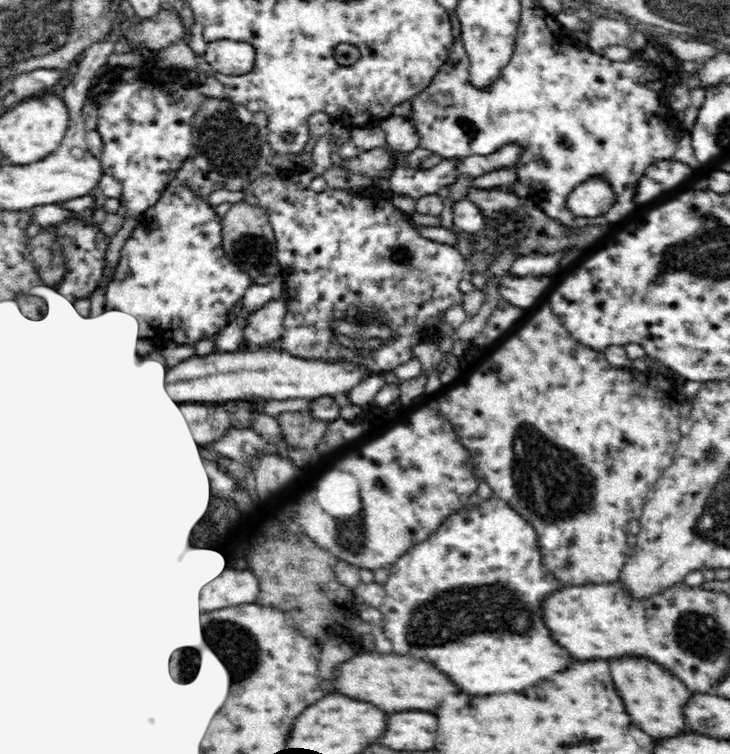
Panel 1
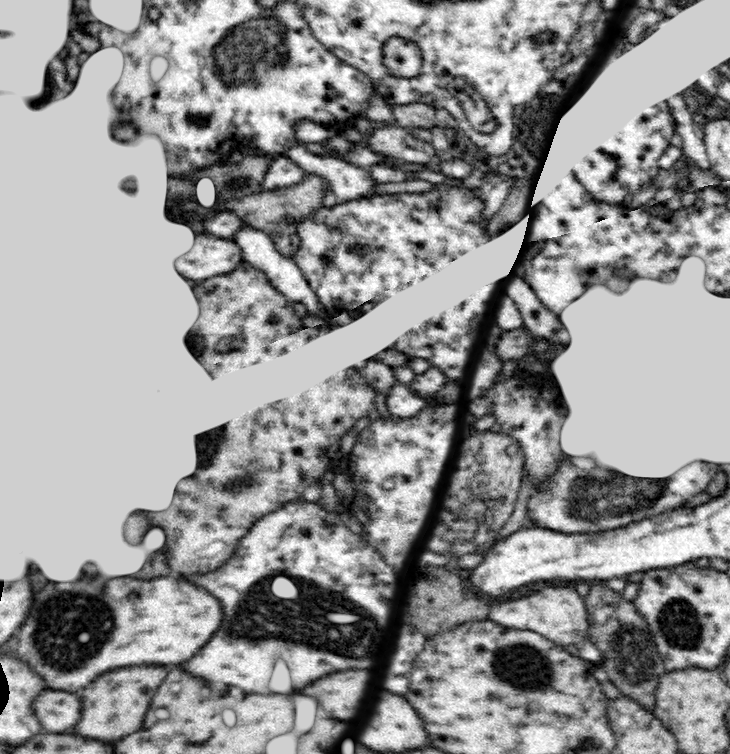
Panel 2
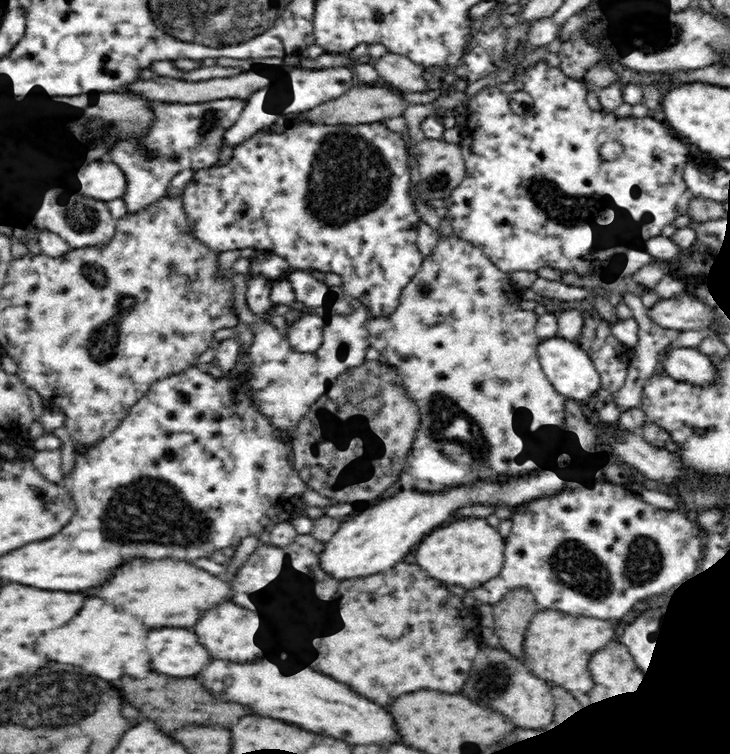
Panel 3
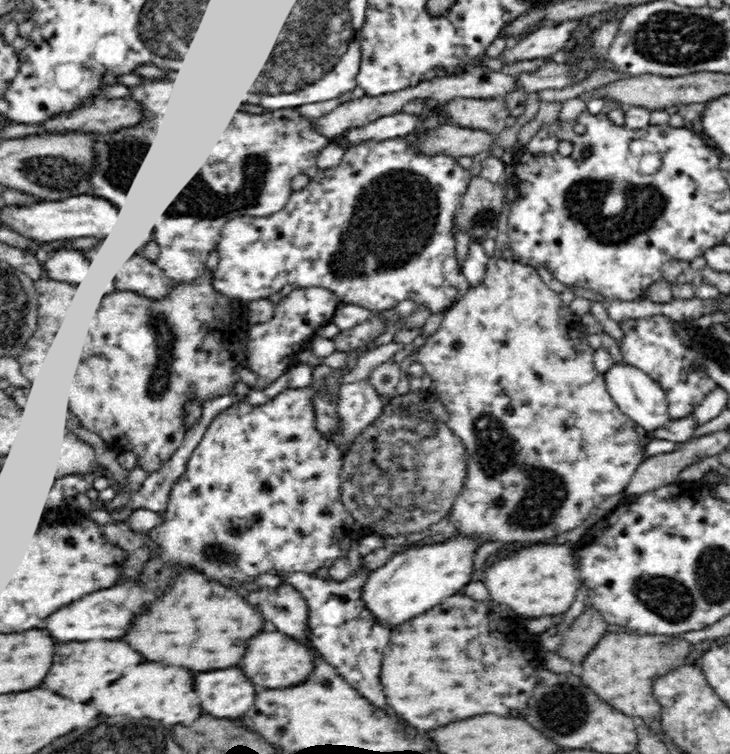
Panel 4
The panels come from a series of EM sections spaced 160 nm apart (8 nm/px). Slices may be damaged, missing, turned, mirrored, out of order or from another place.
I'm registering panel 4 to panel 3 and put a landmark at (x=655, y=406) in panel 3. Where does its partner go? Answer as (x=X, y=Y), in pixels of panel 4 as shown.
(x=721, y=426)

